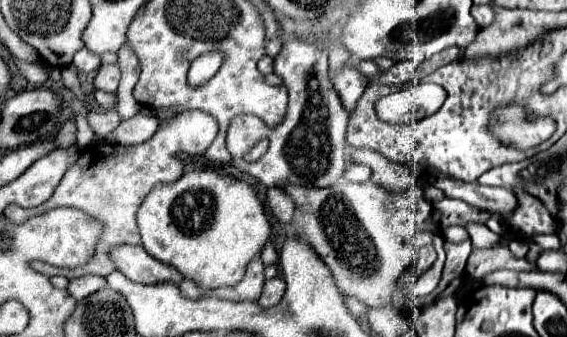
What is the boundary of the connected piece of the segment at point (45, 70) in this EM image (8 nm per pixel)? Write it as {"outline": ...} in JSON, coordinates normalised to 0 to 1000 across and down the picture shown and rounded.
{"outline":[[[28,181],[28,199],[35,205],[35,217],[49,234],[49,246],[56,258],[74,258],[78,240],[85,234],[85,217],[88,217],[88,199],[81,199],[81,187],[39,187],[39,181]]]}

